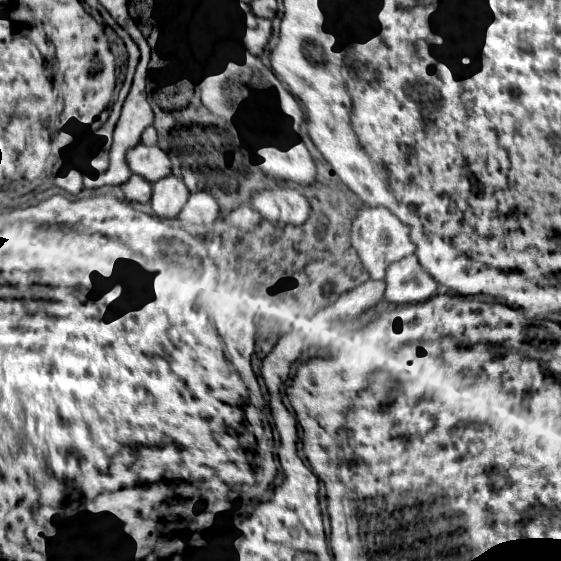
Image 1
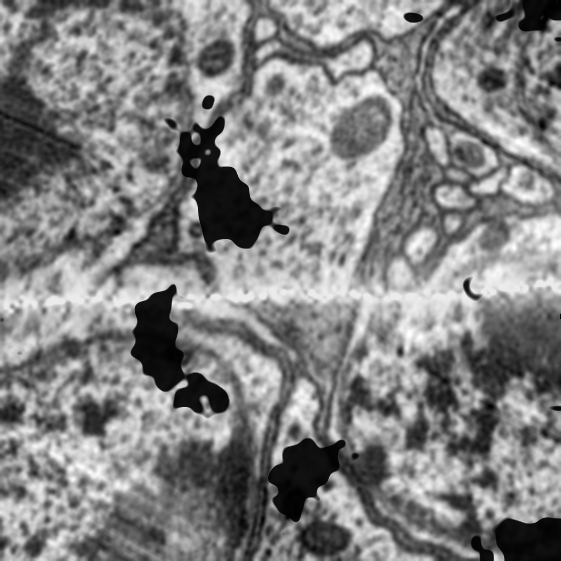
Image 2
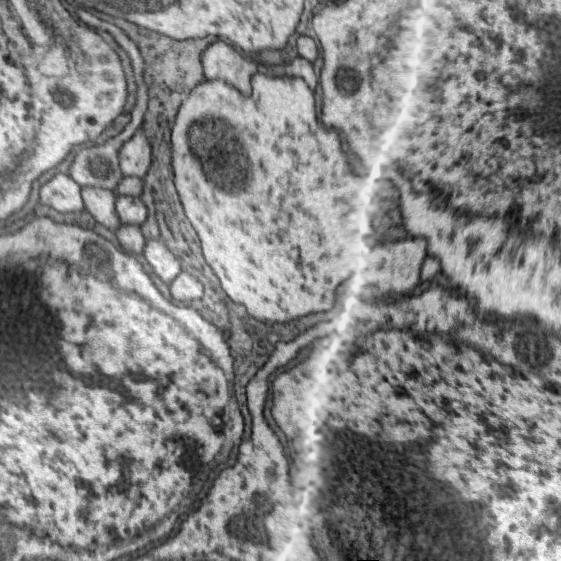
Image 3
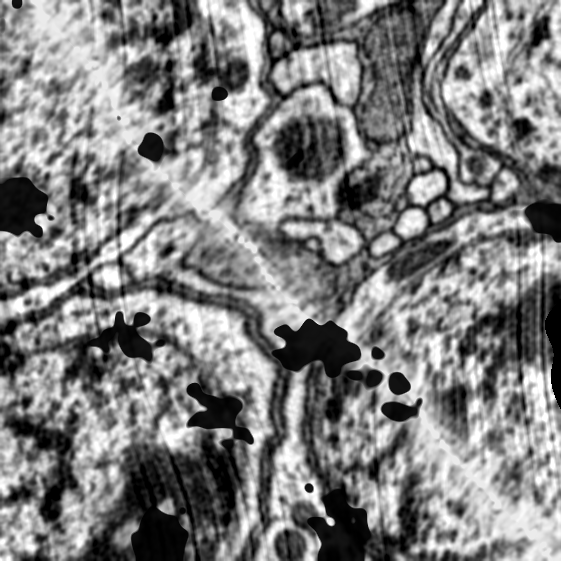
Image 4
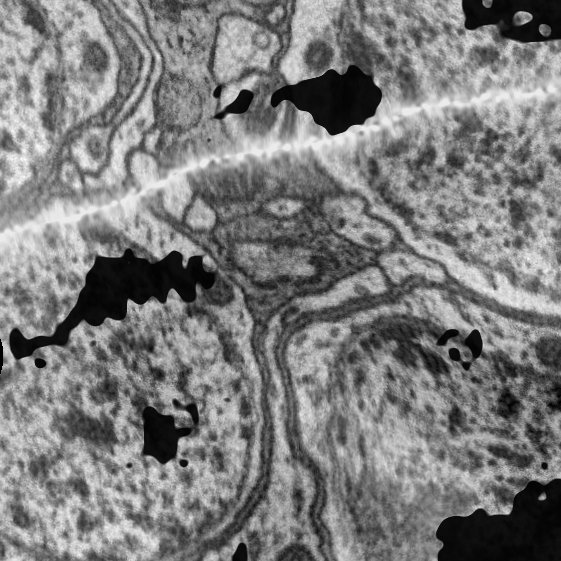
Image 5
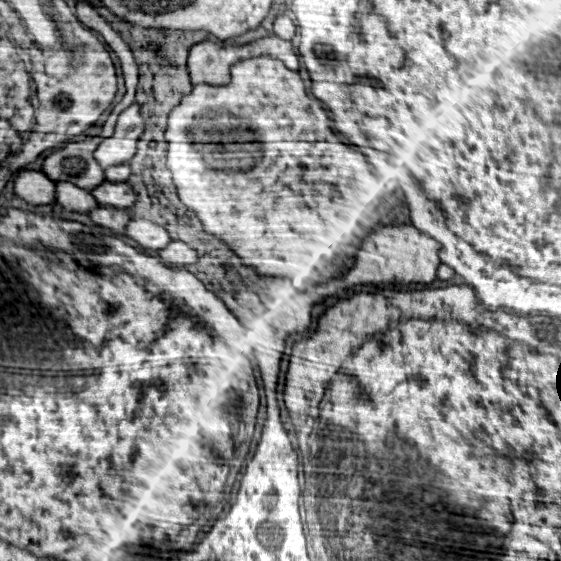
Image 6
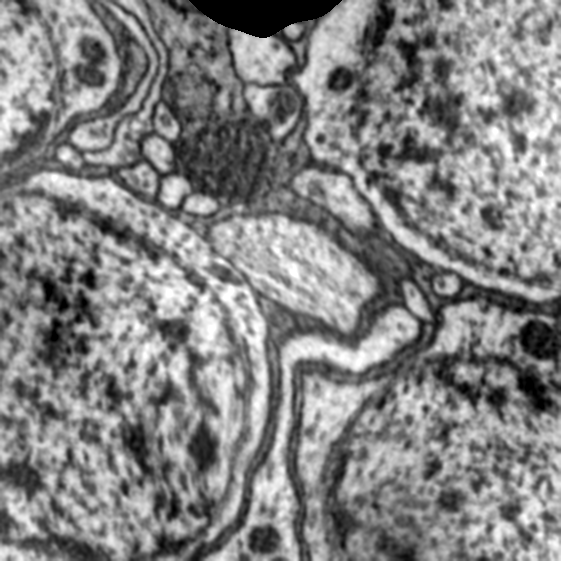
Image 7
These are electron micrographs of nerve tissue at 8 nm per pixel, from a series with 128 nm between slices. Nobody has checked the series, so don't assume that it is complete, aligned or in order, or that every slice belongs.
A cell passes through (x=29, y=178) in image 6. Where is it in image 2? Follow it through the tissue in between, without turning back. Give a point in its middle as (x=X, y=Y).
(x=527, y=186)

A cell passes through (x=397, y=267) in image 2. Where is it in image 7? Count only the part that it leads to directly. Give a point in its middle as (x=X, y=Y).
(x=201, y=204)

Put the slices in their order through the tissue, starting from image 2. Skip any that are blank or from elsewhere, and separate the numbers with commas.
2, 3, 6, 4, 1, 5, 7

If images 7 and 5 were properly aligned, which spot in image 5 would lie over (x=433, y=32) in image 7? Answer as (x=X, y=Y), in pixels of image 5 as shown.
(x=424, y=36)

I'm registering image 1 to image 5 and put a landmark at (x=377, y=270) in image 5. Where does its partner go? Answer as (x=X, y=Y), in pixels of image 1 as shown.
(x=378, y=292)

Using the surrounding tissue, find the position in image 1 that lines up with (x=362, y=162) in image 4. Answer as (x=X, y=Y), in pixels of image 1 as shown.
(x=199, y=126)

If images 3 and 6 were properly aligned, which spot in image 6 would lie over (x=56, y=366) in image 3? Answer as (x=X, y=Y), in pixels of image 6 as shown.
(x=70, y=362)

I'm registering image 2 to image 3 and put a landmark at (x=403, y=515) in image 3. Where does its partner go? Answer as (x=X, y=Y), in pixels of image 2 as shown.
(x=162, y=540)

